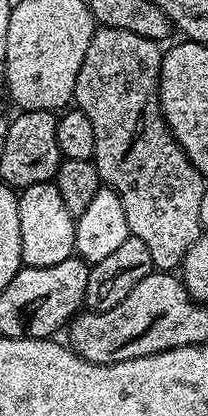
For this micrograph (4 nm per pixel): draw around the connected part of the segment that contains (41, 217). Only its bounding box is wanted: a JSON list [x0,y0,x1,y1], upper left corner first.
[18,181,77,267]

